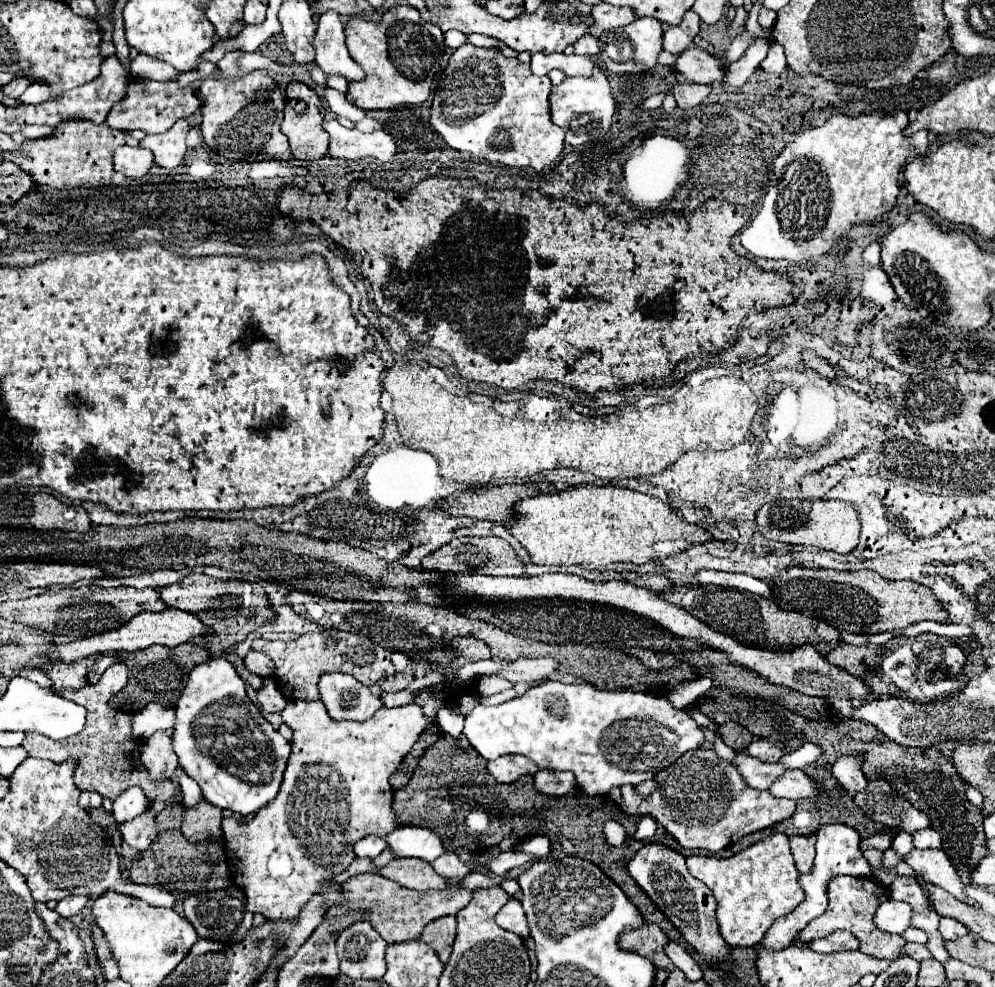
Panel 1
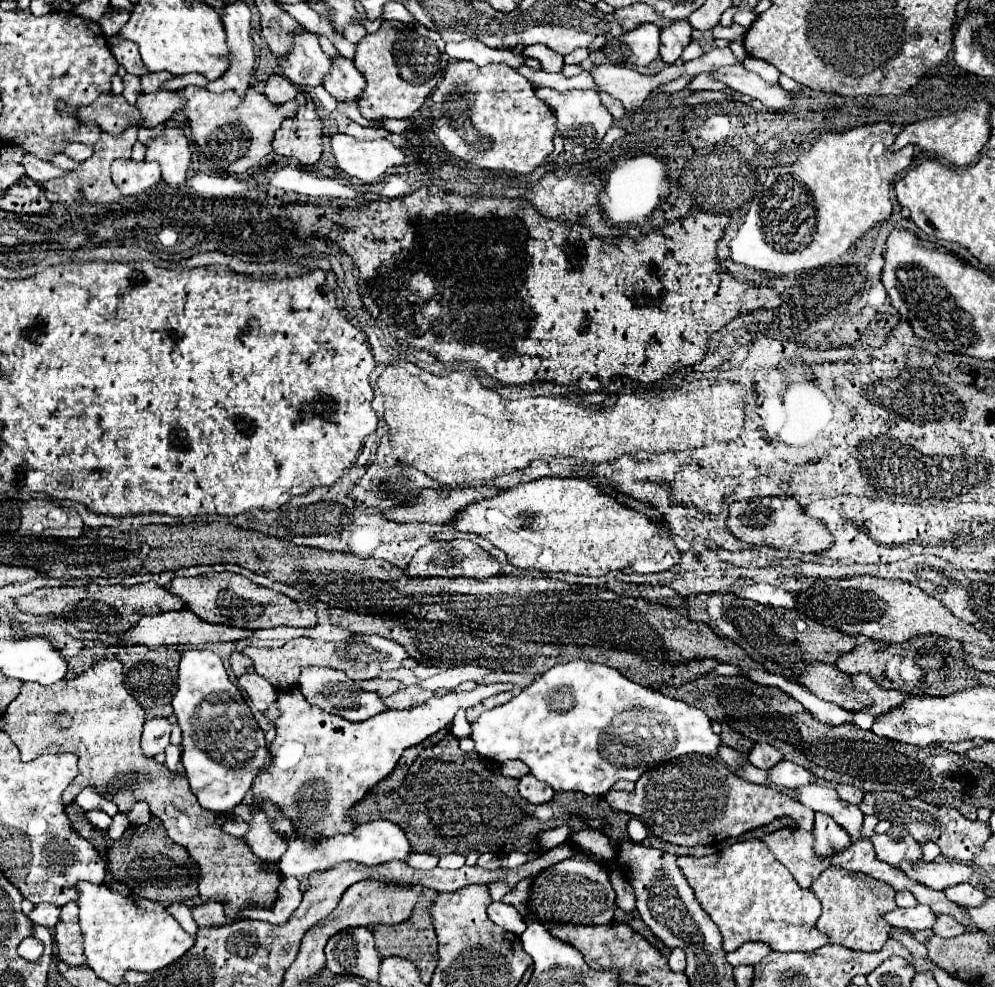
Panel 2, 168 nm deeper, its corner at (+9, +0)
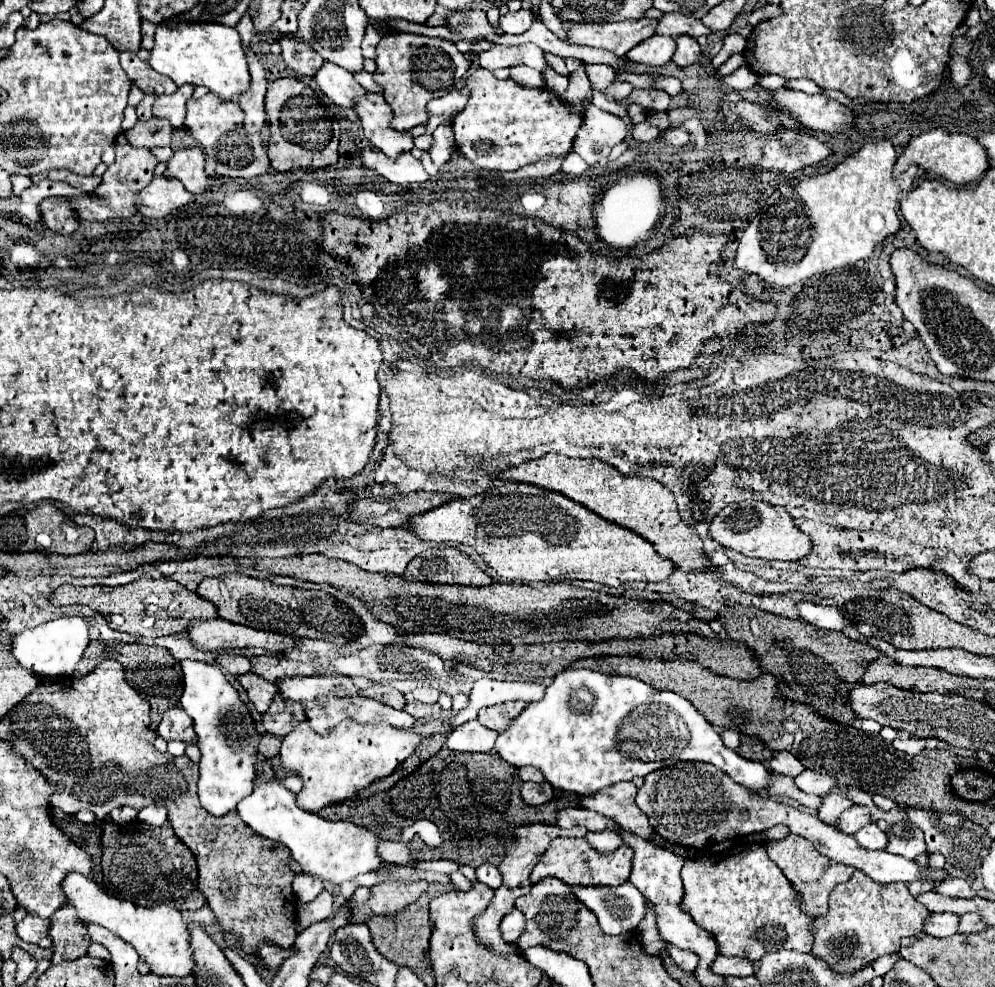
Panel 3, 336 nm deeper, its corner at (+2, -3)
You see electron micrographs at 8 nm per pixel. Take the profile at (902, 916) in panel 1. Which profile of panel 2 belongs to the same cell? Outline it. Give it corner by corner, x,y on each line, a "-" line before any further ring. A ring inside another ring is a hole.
916,905
912,909
894,909
886,913
884,921
892,927
918,931
918,929
930,929
936,921
936,915
932,913
932,909
928,909
928,905

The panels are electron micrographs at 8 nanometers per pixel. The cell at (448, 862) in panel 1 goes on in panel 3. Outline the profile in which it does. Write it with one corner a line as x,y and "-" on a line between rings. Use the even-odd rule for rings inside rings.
379,842
377,852
387,862
395,862
395,864
411,864
411,862
415,862
409,848
405,846
405,842

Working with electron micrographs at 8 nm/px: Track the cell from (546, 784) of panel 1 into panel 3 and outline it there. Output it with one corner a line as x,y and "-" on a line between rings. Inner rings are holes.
523,782
521,784
521,798
529,806
541,806
553,798
553,786
551,784

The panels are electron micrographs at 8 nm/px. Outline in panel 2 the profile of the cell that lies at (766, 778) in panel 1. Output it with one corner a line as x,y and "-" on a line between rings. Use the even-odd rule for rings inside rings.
782,759
778,765
774,765
772,769
768,769
768,781
774,783
774,785
780,785
780,787
800,787
804,783
808,783
812,779
812,773
806,771
804,767
792,763
792,761
786,761

